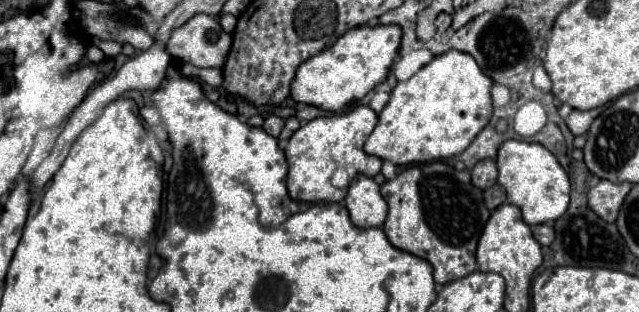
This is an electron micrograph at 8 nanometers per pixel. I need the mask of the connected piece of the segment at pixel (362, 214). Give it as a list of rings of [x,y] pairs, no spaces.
[[[357,175],[347,191],[345,207],[357,227],[381,227],[387,217],[387,203],[379,193],[379,185],[365,175]]]

